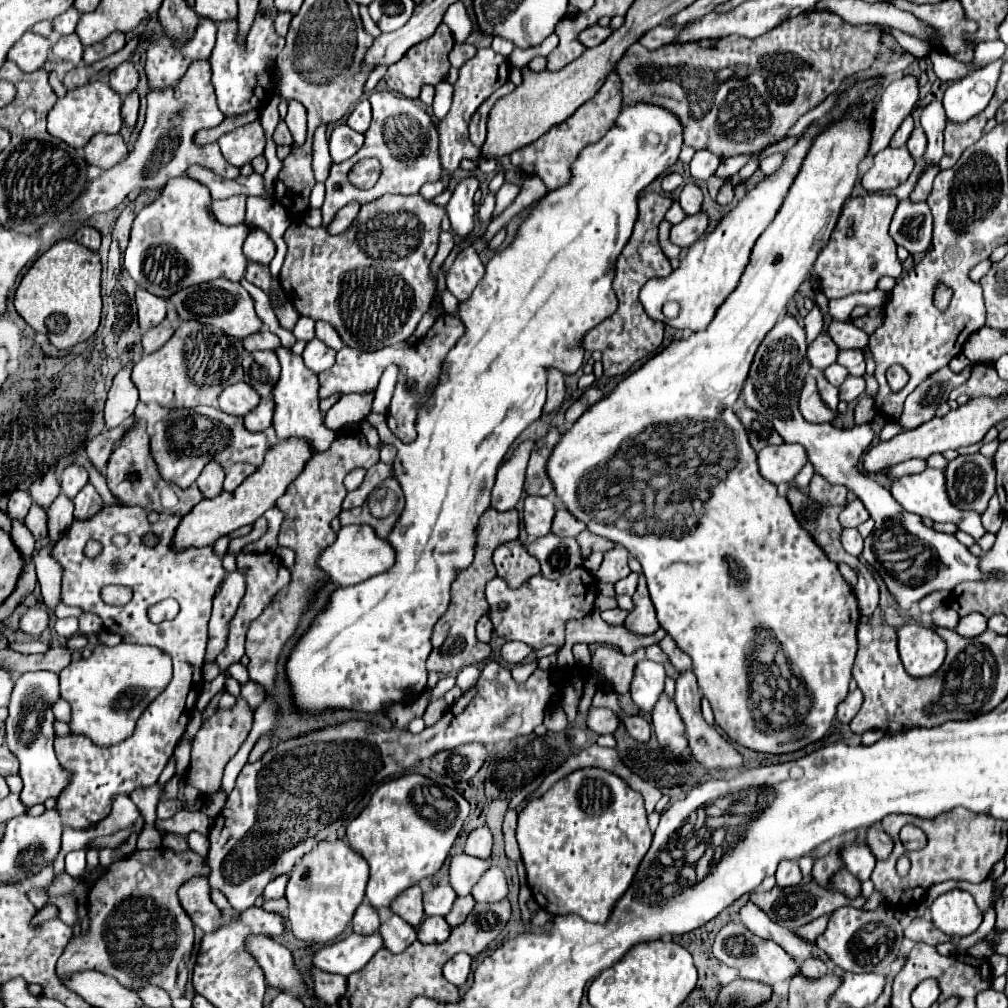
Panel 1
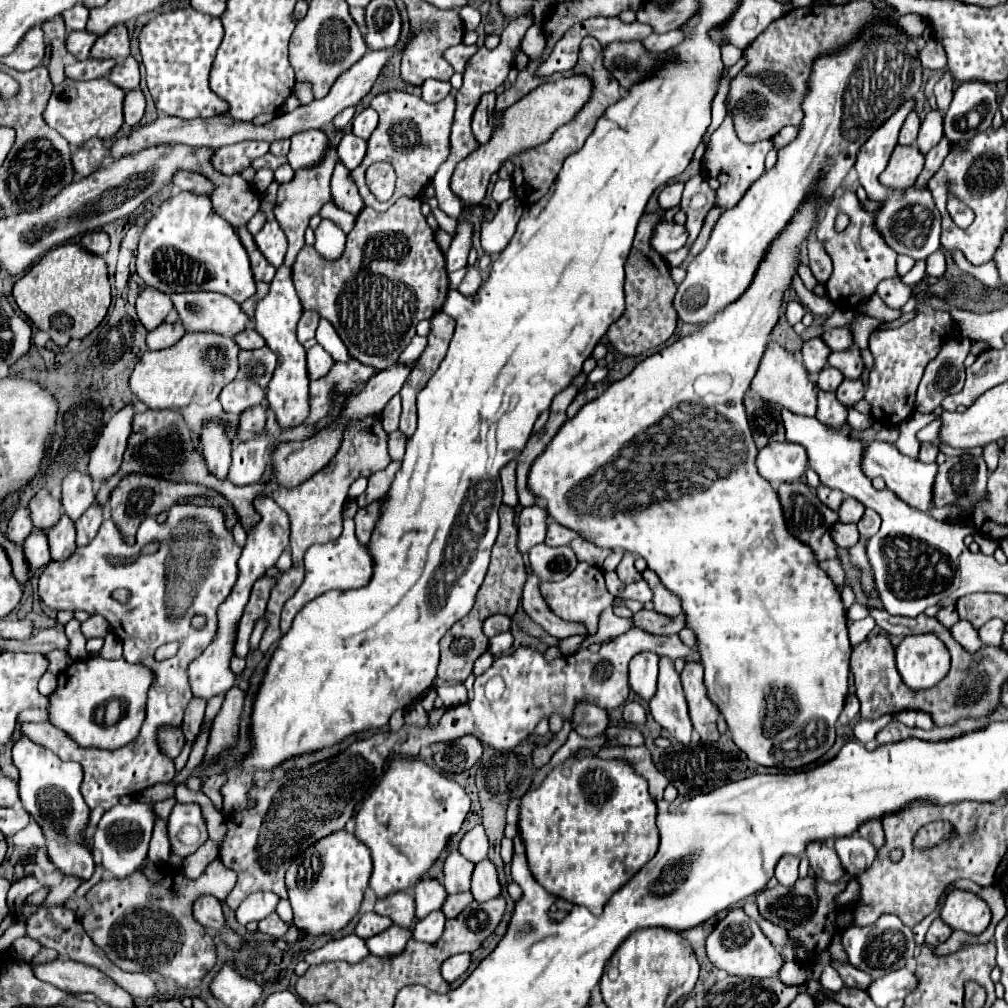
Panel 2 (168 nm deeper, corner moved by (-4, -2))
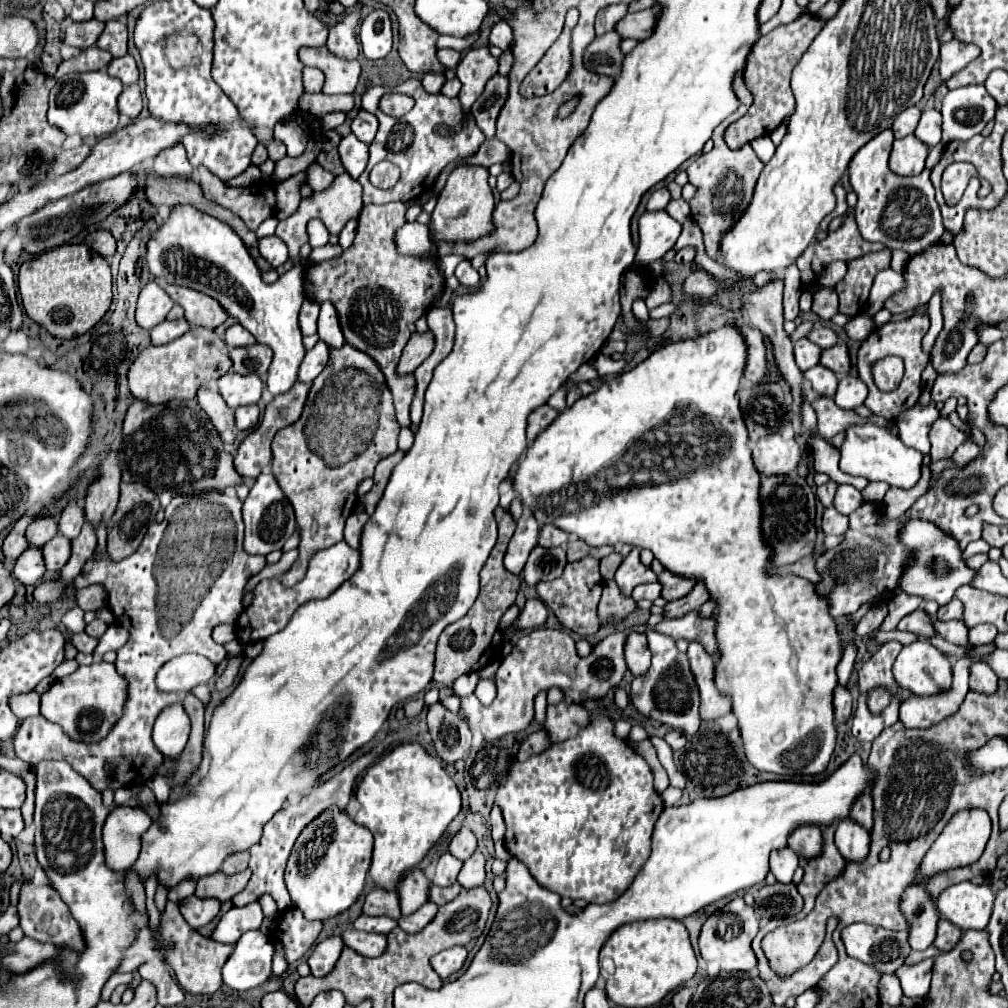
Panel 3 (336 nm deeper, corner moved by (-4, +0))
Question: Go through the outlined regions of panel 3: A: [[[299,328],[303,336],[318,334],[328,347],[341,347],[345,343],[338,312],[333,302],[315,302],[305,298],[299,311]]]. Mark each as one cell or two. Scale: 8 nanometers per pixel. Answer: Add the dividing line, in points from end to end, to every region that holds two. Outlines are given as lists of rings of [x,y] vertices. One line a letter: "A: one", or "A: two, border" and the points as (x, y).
A: two, border (319, 303), (319, 312), (316, 320), (317, 332)

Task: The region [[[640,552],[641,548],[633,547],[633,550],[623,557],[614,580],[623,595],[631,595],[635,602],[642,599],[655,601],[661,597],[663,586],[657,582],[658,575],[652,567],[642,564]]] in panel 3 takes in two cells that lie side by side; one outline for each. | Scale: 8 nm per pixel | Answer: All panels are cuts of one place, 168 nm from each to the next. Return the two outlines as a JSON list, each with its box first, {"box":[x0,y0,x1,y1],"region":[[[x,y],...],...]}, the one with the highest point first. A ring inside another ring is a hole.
[{"box":[614,547,658,595],"region":[[[633,547],[633,550],[623,557],[622,563],[616,571],[614,580],[623,595],[632,595],[637,586],[658,580],[658,575],[655,574],[652,567],[642,564],[640,552],[641,548]]]},{"box":[631,582,663,602],"region":[[[660,582],[641,584],[637,588],[634,588],[631,596],[635,602],[639,602],[642,599],[655,601],[661,597],[662,589],[663,586]]]}]

